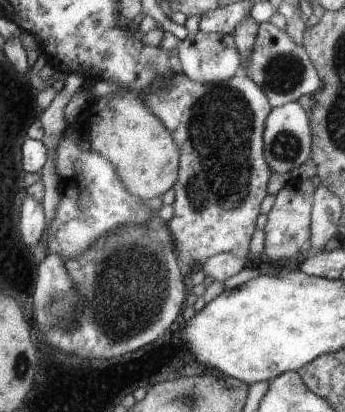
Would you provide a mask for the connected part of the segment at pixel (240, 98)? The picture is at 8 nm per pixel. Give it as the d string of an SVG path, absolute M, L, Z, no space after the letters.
M169 55L168 64L172 68L170 76L150 80L150 84L137 94L144 106L160 118L178 148L177 179L172 186L175 192L175 199L171 202L173 214L167 220L167 228L174 239L177 264L184 273L190 270L193 262L202 266L205 260L220 252L228 252L236 258L252 257L248 242L255 230L254 221L271 174L262 152L262 128L272 107L262 89L240 70L224 82L198 84L182 74L177 56Z

